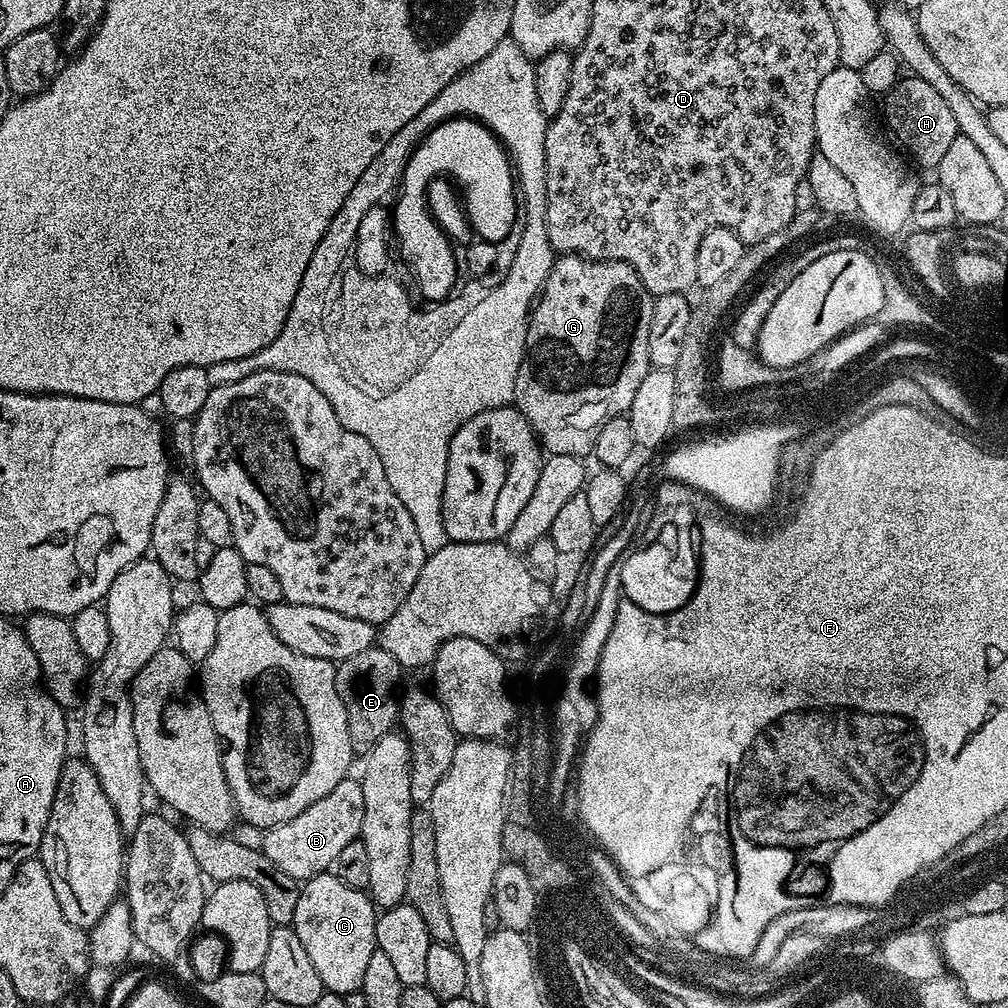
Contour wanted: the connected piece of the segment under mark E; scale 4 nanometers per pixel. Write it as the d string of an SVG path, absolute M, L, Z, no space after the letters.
M379 646L362 650L362 654L354 654L336 664L336 689L342 698L342 706L346 706L346 722L350 726L350 742L352 743L353 753L366 754L378 742L378 738L382 738L387 732L393 731L394 725L398 720L398 692L396 694L396 687L400 684L400 675L402 675L402 669L400 663L394 658L394 654L386 654L386 650L382 650Z

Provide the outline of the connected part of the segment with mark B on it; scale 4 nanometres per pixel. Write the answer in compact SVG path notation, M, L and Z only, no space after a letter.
M345 778L338 782L338 786L334 786L334 790L330 790L330 794L326 794L326 798L318 798L314 806L306 806L298 818L290 818L290 822L282 822L267 829L263 833L262 851L266 858L270 858L270 862L274 862L274 866L278 866L278 870L290 874L290 878L301 882L312 880L335 865L346 842L360 839L362 809L362 786L359 779Z

